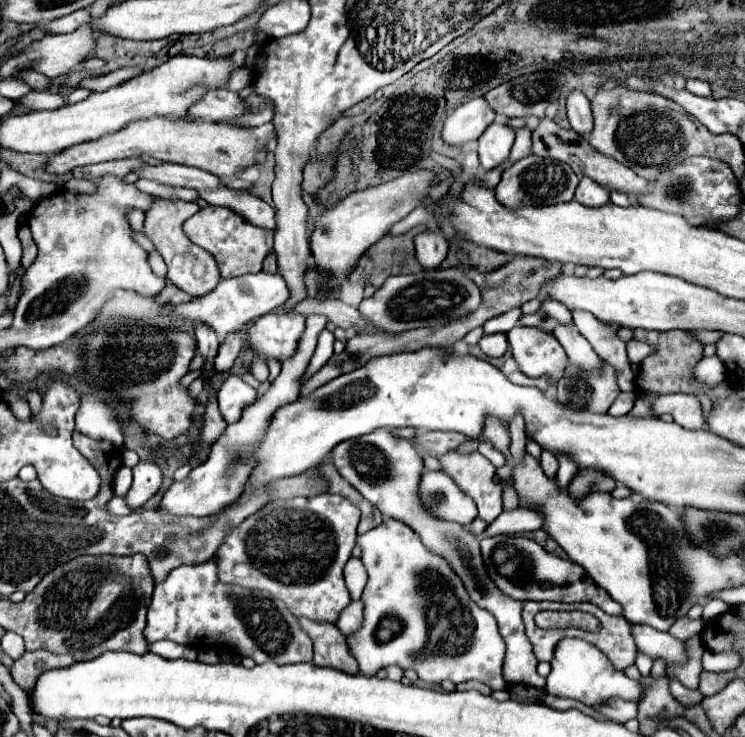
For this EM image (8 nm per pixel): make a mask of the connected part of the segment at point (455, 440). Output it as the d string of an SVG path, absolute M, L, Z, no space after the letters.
M429 431L429 433L417 433L417 443L425 449L427 455L439 457L445 455L445 451L457 449L461 443L467 441L465 435L459 433L445 433L445 431Z

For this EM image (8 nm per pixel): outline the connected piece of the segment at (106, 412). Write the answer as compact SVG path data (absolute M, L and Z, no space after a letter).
M97 397L81 399L81 407L75 415L75 431L91 439L107 439L113 447L123 447L123 435L113 409Z

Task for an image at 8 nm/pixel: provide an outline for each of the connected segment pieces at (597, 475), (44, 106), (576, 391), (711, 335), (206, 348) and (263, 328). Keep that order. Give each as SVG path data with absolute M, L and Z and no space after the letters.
M579 471L573 481L569 483L567 491L573 497L583 497L589 491L607 491L611 493L617 487L615 479L609 479L609 475L603 475L601 471Z
M30 91L18 100L27 111L53 110L66 105L66 98L60 93Z
M607 363L599 371L581 371L575 365L565 367L563 379L557 383L557 399L565 407L575 411L607 413L615 397L619 395L615 369Z
M689 331L689 335L691 335L693 339L697 339L699 343L703 343L703 345L707 345L707 343L715 343L715 339L721 337L719 331Z
M195 323L193 333L195 333L195 339L197 339L197 349L199 349L199 353L205 357L203 369L209 373L209 371L213 371L213 359L215 359L217 349L219 349L217 335L215 335L215 331L211 331L211 327L207 327L205 323Z
M267 313L249 327L249 343L257 351L279 361L291 357L303 333L305 317L291 313Z

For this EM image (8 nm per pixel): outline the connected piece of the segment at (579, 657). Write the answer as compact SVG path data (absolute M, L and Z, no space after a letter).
M565 637L557 643L545 689L549 695L569 697L593 706L613 697L625 699L625 701L639 701L639 695L643 695L643 679L633 681L623 671L615 671L615 667L611 667L611 661L595 645L581 639Z

